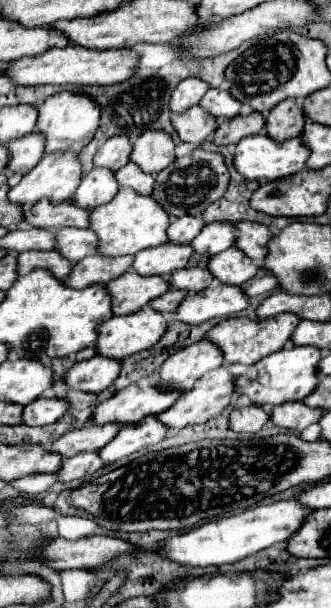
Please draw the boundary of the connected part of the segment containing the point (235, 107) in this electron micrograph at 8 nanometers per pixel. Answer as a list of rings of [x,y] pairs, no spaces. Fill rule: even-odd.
[[[209,89],[199,105],[213,117],[235,117],[241,109],[241,103],[227,89]]]

